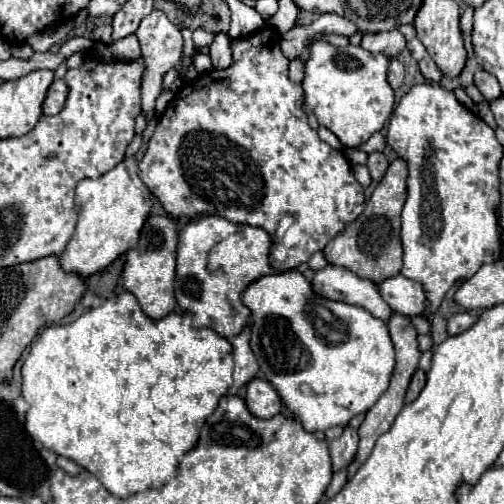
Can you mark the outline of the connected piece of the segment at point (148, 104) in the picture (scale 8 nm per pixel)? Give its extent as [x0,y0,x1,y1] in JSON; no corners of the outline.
[135,10,184,117]

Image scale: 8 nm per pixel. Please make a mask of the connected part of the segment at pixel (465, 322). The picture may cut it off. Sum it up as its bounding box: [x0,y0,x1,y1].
[448,312,478,336]

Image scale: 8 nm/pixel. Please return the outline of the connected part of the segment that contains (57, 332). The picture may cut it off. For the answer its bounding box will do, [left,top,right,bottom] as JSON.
[22,291,232,498]

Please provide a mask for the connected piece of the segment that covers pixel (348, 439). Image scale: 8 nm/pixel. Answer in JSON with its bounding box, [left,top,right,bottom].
[330,426,358,472]

